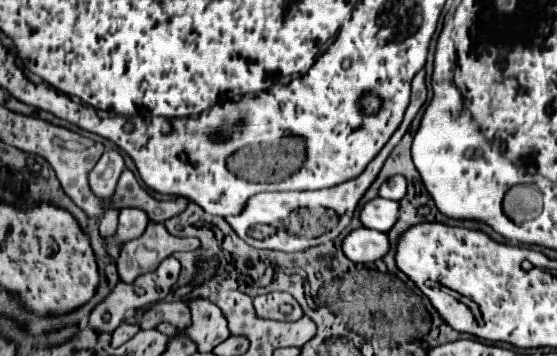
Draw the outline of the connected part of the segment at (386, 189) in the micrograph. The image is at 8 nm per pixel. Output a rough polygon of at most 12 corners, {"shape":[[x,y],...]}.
{"shape":[[393,176],[383,182],[379,196],[401,200],[407,192],[403,176]]}

